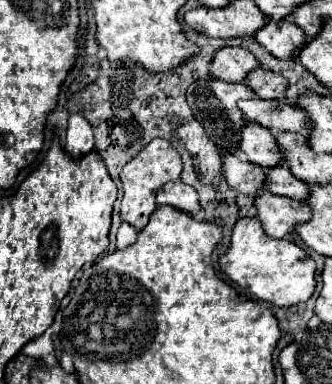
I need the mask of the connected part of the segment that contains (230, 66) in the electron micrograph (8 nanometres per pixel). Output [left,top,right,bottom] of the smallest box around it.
[209,46,259,82]

